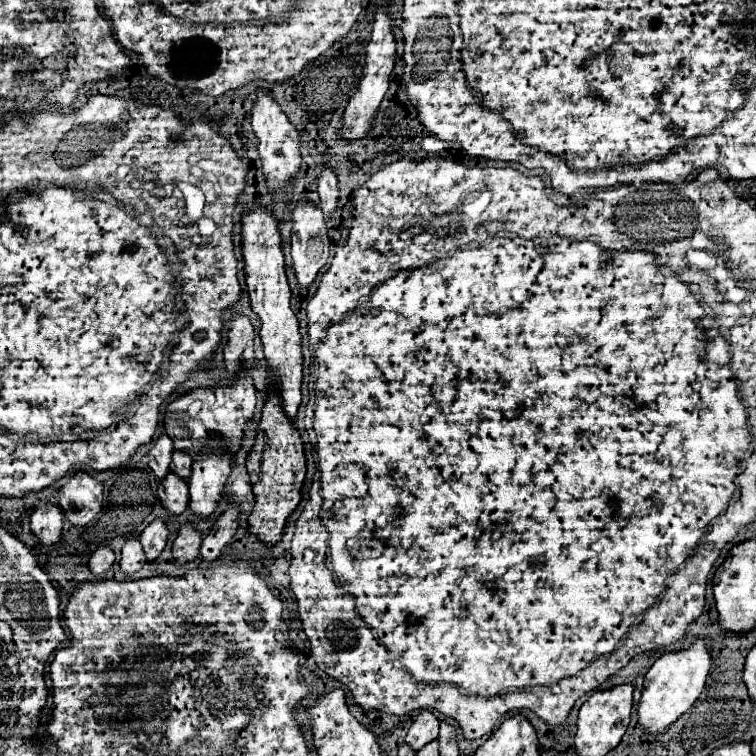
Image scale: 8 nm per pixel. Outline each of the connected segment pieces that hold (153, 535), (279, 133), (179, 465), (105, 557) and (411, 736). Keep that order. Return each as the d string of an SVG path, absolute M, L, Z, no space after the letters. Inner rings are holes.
M154 519L140 535L140 541L142 541L142 547L144 547L144 553L146 553L146 559L148 561L154 561L164 545L166 545L166 539L168 539L168 527L162 519Z
M256 89L256 101L254 101L254 109L252 109L252 129L254 129L256 137L260 139L258 151L262 157L262 169L264 169L266 181L268 181L268 189L278 189L286 181L290 181L292 175L302 165L300 151L298 151L300 137L298 137L298 131L288 121L288 117L282 113L280 105L264 89Z
M174 451L170 469L176 475L180 475L182 479L188 479L190 477L190 469L192 469L192 457L188 455L188 451Z
M102 545L102 547L98 547L92 553L88 565L90 565L90 569L92 569L94 575L102 575L104 571L108 571L112 567L112 563L114 563L114 551L112 551L112 547L110 545Z
M420 711L420 715L414 719L414 723L406 735L406 743L414 751L418 751L426 743L436 739L436 735L438 735L438 719L430 711Z

